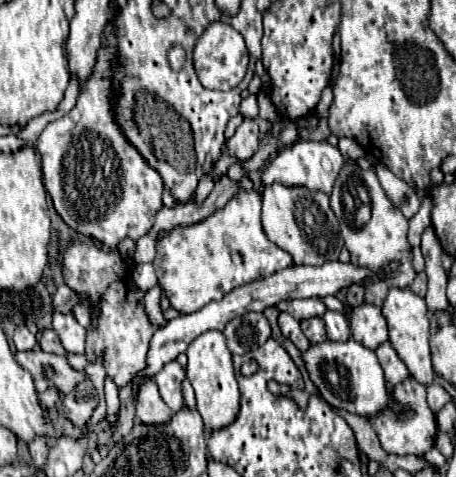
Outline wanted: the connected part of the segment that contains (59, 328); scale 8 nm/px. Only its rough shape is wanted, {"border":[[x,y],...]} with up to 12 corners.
{"border":[[55,313],[53,331],[67,353],[83,353],[85,327],[73,313]]}

